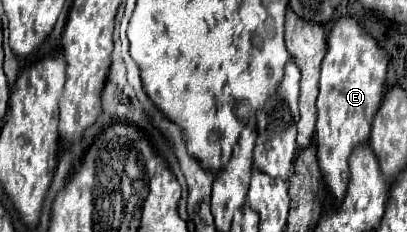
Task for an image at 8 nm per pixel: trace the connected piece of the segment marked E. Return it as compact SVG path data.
M341 18L327 40L327 56L321 66L319 96L317 96L317 160L327 182L327 188L339 206L347 192L349 180L349 156L357 144L369 140L371 122L381 106L385 92L387 74L387 54L377 42L361 28L355 18Z

